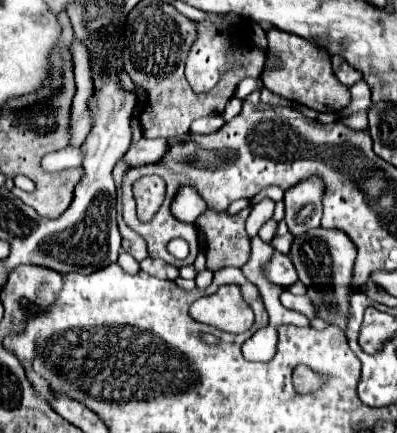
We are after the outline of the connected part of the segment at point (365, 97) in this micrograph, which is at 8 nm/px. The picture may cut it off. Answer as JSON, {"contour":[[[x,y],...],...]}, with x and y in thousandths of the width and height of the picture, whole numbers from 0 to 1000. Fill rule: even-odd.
{"contour":[[[902,185],[897,194],[882,199],[887,212],[887,231],[882,231],[882,263],[897,263],[907,254],[922,254],[932,245],[932,203],[922,194],[922,185]]]}

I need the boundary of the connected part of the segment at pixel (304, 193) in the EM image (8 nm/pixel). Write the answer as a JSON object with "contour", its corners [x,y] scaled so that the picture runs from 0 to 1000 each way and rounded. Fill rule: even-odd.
{"contour":[[[781,406],[756,425],[741,425],[730,439],[720,439],[715,508],[741,545],[756,545],[806,522],[811,448],[816,448],[816,416],[806,406]]]}

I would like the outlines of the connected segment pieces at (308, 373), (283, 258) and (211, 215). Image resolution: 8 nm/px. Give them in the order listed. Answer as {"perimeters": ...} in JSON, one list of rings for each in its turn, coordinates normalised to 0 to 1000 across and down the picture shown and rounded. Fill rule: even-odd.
{"perimeters":[[[[756,841],[756,845],[741,850],[736,882],[741,882],[741,896],[746,896],[751,910],[776,910],[776,905],[796,905],[801,896],[811,896],[821,873],[801,859],[791,859],[786,850]]],[[[695,577],[685,587],[685,596],[680,596],[680,605],[670,610],[670,642],[685,656],[710,661],[720,670],[725,661],[736,661],[751,647],[751,633],[746,633],[730,596],[720,587],[710,587],[710,582]]],[[[524,480],[499,508],[494,522],[509,540],[519,540],[519,600],[524,600],[524,619],[534,628],[569,619],[569,614],[615,614],[630,596],[630,545],[620,540],[620,503],[630,494],[630,480],[615,480],[610,490],[599,490],[594,499],[574,499],[569,490],[539,490],[534,480]]]]}

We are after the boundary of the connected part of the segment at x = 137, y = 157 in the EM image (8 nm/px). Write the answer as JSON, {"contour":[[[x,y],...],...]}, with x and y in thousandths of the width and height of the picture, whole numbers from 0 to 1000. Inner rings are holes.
{"contour":[[[353,319],[327,333],[327,346],[307,365],[307,374],[322,383],[358,383],[368,374],[383,379],[388,370],[408,365],[408,351],[418,346],[423,328],[428,328],[428,319],[393,319],[393,323]]]}

